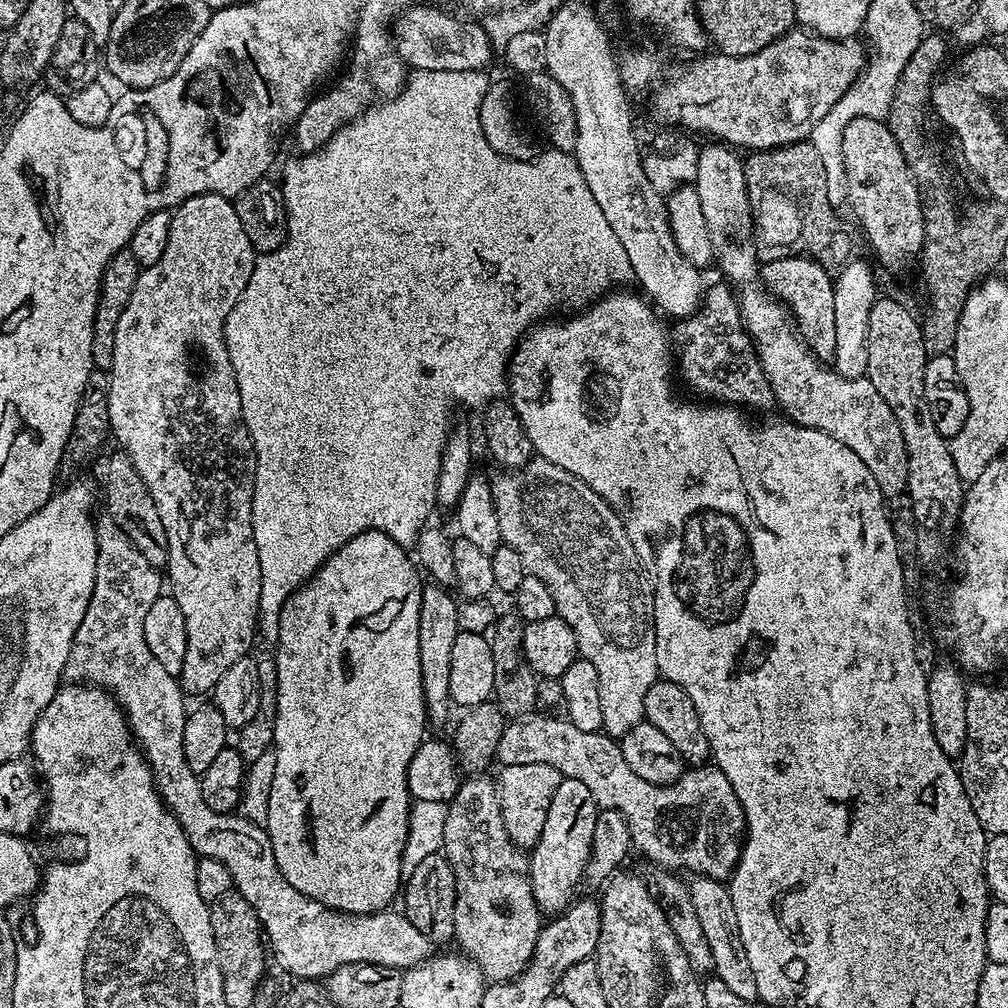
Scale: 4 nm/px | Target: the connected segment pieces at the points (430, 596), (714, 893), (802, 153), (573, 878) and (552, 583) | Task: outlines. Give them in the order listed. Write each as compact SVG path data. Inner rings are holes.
M440 586L424 588L422 606L418 614L418 662L422 666L422 694L428 711L428 719L433 725L444 724L450 709L450 650L454 650L454 638L458 638L457 601L452 600L451 591Z
M695 876L688 885L698 921L712 950L715 977L724 982L738 998L744 998L747 1001L757 999L757 982L754 980L750 958L747 957L746 948L738 934L737 915L727 885L723 881L710 879L708 876Z
M809 139L800 140L797 144L783 144L780 148L753 151L743 157L743 162L754 235L765 257L779 257L782 250L799 250L829 270L839 269L853 259L852 240L836 217L837 209L827 200L826 170Z
M578 778L561 779L554 798L550 798L550 810L546 810L546 826L542 826L540 840L530 850L528 861L528 877L541 913L559 914L573 903L576 887L585 879L588 861L592 859L597 811L594 794L583 782L578 782Z
M533 458L526 465L526 472L532 476L520 476L524 474L500 474L504 476L491 477L490 487L492 490L492 503L496 514L496 531L499 539L503 543L510 545L522 558L522 566L525 573L534 578L542 578L546 586L550 586L550 594L554 594L554 606L556 615L566 621L574 630L574 638L579 655L594 665L594 670L598 670L598 694L602 697L602 722L603 731L613 738L625 736L634 726L638 726L644 720L644 703L646 702L646 690L654 686L658 678L660 667L656 657L656 619L654 618L654 606L652 605L652 590L642 565L637 560L634 550L628 541L628 535L624 529L624 523L615 508L612 508L586 482L582 482L574 474L562 470L562 466L554 466L554 462Z

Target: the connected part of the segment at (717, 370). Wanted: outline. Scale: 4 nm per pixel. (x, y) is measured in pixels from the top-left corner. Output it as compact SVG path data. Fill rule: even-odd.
M719 282L703 293L700 306L670 332L674 368L692 392L708 402L739 406L744 410L773 407L772 387L756 357L754 341L740 320L738 296L727 283Z

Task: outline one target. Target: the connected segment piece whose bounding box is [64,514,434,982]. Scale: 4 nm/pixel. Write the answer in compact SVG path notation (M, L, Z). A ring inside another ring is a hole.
M107 514L96 520L96 541L98 542L98 562L94 578L94 594L90 594L90 606L86 606L86 618L82 618L82 626L78 626L78 634L74 634L74 642L70 650L70 658L64 667L64 680L68 684L91 684L105 689L116 698L117 704L128 717L128 726L132 729L135 739L142 745L144 757L152 768L156 788L164 799L168 809L178 818L190 846L196 851L197 857L214 858L226 866L232 879L232 886L239 892L250 906L254 906L254 914L260 919L260 926L267 943L276 951L280 964L300 980L319 981L328 977L338 966L347 964L377 964L383 968L407 970L418 966L423 960L430 959L434 954L434 941L426 938L414 922L410 922L403 912L385 910L372 912L368 916L350 916L325 908L323 904L306 898L278 870L278 862L274 858L274 846L270 842L267 831L259 824L251 822L243 814L229 814L210 810L206 802L202 802L202 786L198 773L190 770L186 762L186 750L182 746L182 734L188 721L184 699L186 693L180 686L179 679L172 676L150 654L150 646L146 646L146 614L150 606L162 595L161 573L122 534L122 530Z

